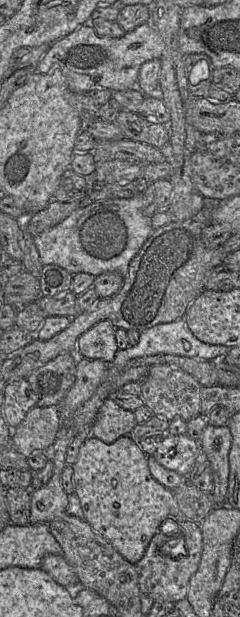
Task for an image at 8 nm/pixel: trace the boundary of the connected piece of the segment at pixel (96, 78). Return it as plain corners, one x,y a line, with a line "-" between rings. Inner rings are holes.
148,22
141,24
120,38
98,35
89,24
83,24
70,34
55,41
37,65
37,71
46,74
60,69
71,92
87,93
95,87
111,91
137,88
137,79
142,64
160,59
165,43

